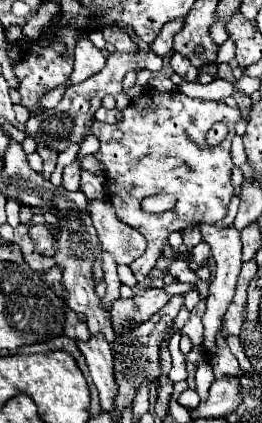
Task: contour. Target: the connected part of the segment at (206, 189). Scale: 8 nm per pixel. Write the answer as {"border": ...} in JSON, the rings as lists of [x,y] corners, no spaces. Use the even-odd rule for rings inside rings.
{"border":[[[145,91],[123,109],[123,117],[117,123],[93,123],[91,133],[101,141],[101,149],[95,157],[105,165],[107,193],[115,205],[115,213],[123,223],[135,227],[147,239],[145,252],[131,265],[137,281],[143,281],[151,273],[173,231],[203,223],[215,225],[227,215],[227,205],[233,195],[229,147],[235,137],[233,127],[239,119],[239,107],[231,109],[223,101],[193,99],[179,91]],[[217,121],[229,127],[229,135],[219,145],[211,147],[205,135]],[[157,193],[171,193],[177,199],[175,209],[161,215],[143,213],[139,207],[141,199]]]}

